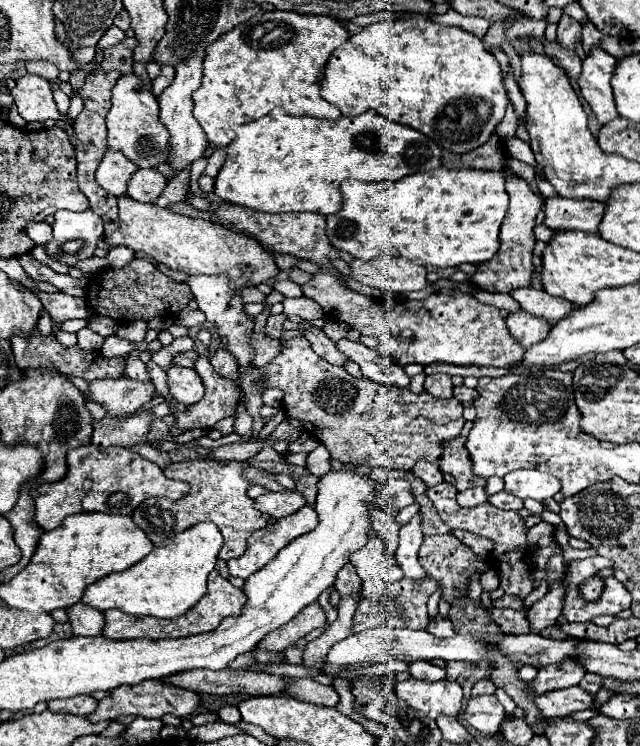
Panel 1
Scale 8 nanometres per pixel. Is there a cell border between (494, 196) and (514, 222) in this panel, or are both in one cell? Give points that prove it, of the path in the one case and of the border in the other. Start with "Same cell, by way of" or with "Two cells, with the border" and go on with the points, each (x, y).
Two cells, with the border (476, 265), (487, 262), (499, 254), (501, 248), (500, 230), (509, 206), (509, 194), (505, 187), (505, 181)

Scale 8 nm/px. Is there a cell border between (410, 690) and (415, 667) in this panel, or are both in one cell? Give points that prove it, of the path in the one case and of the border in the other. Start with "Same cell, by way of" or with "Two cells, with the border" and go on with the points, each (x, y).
Two cells, with the border (412, 677), (417, 678), (418, 680), (425, 680), (430, 682), (439, 682), (440, 680), (446, 679)

